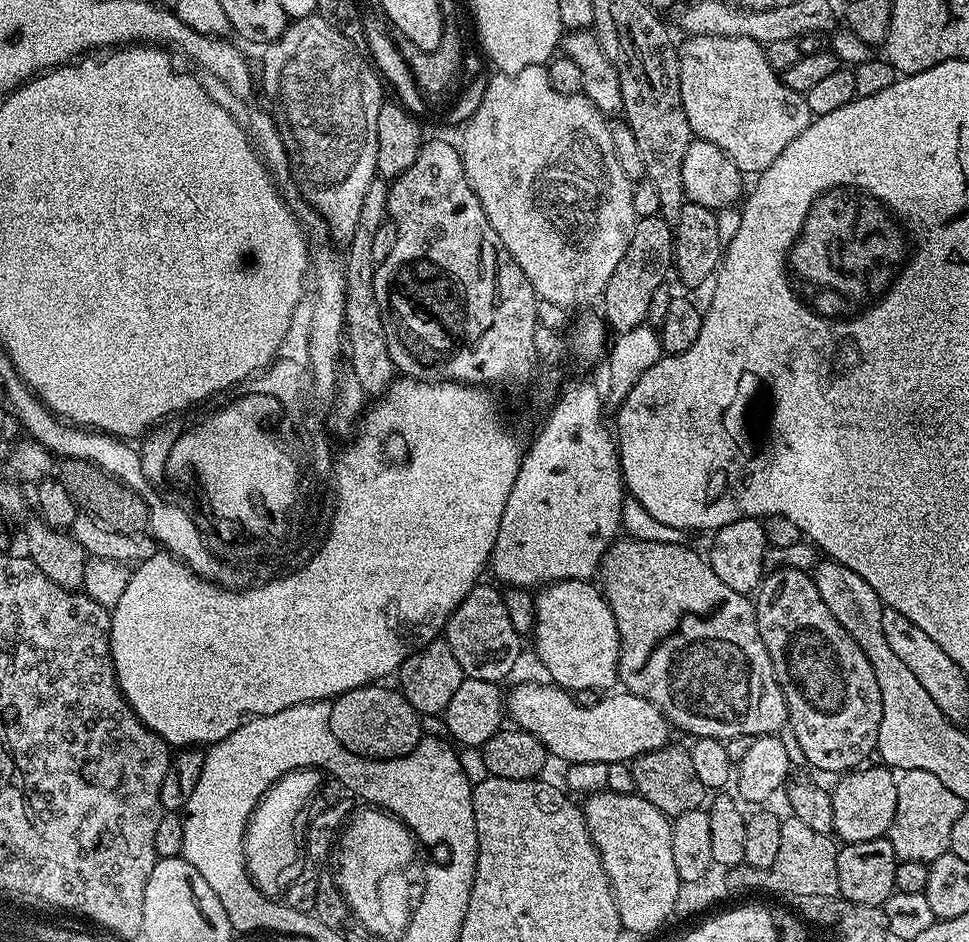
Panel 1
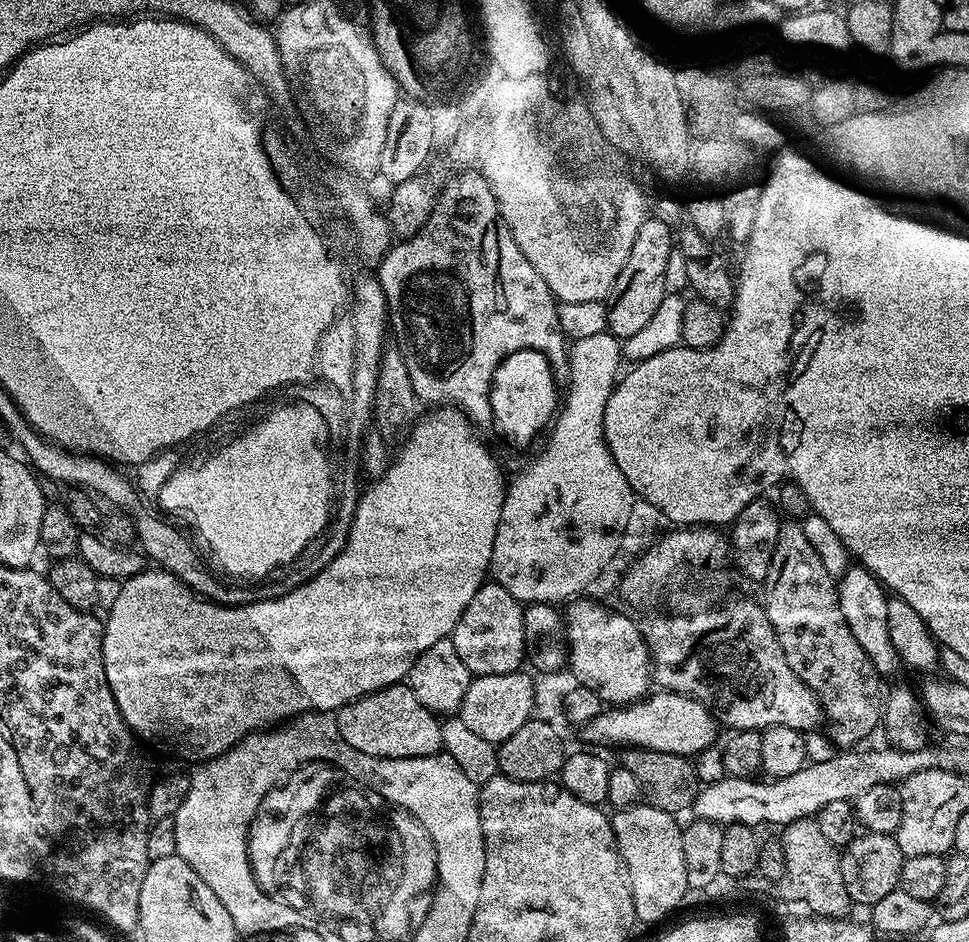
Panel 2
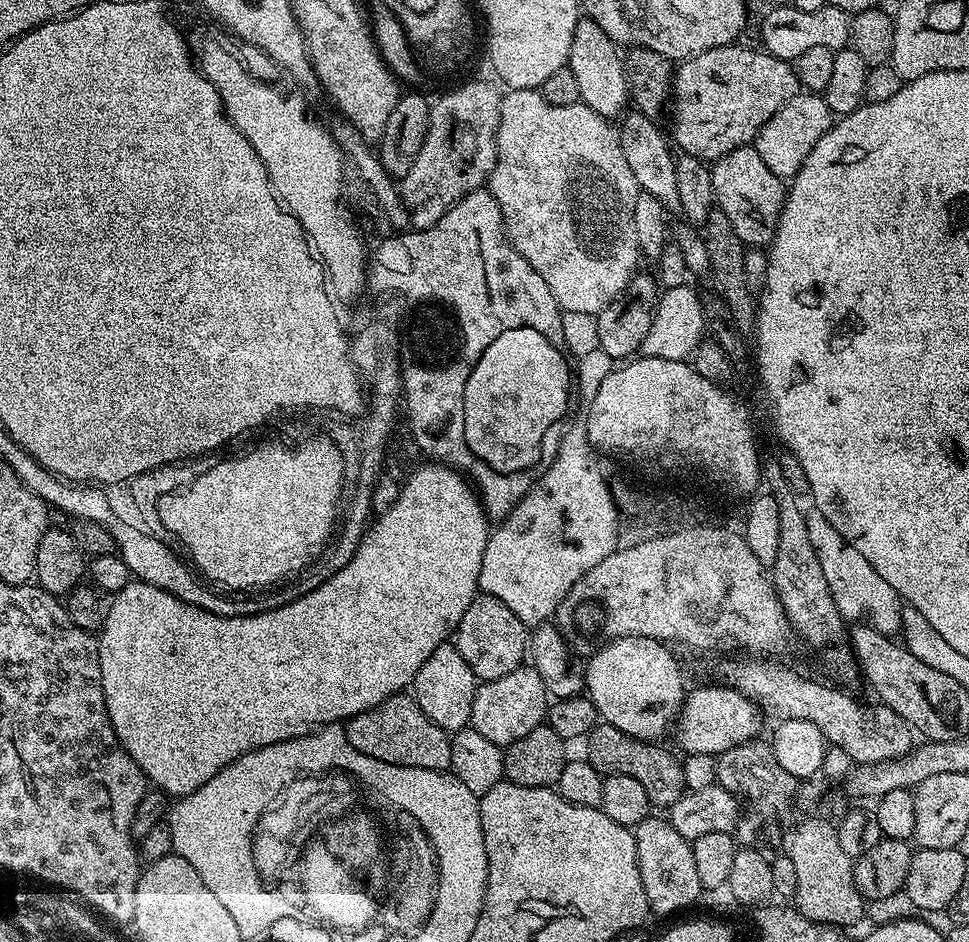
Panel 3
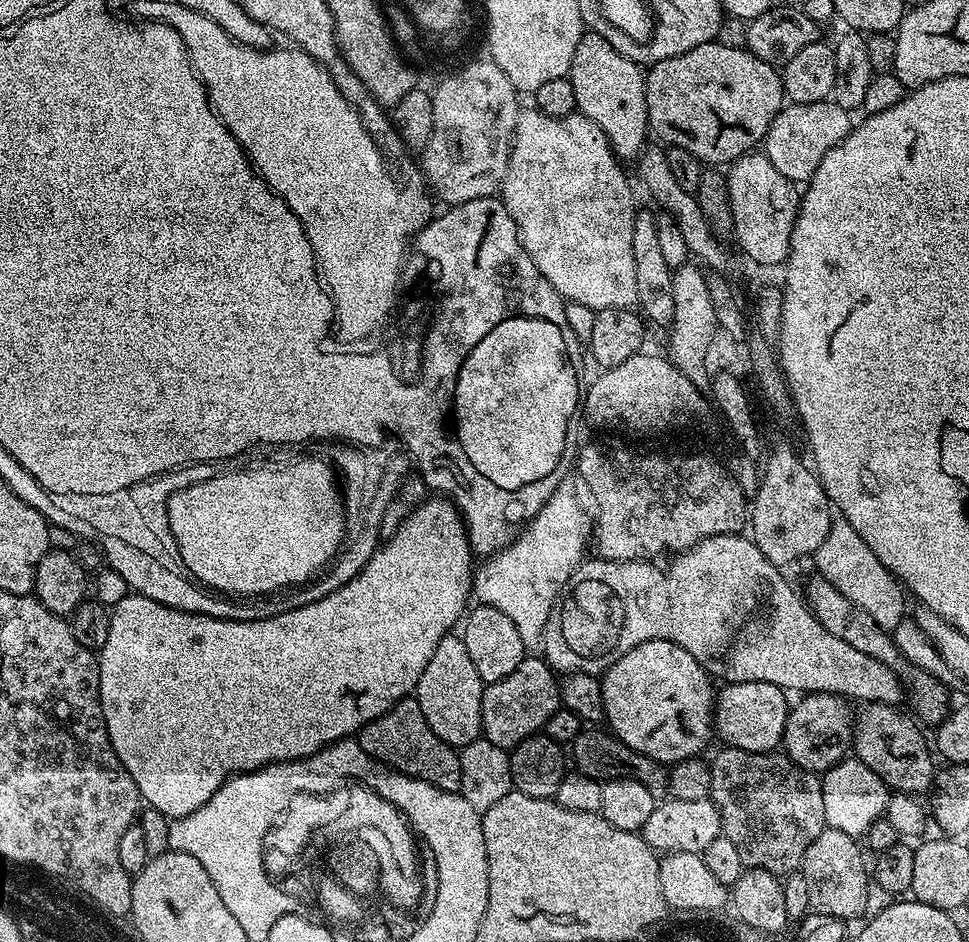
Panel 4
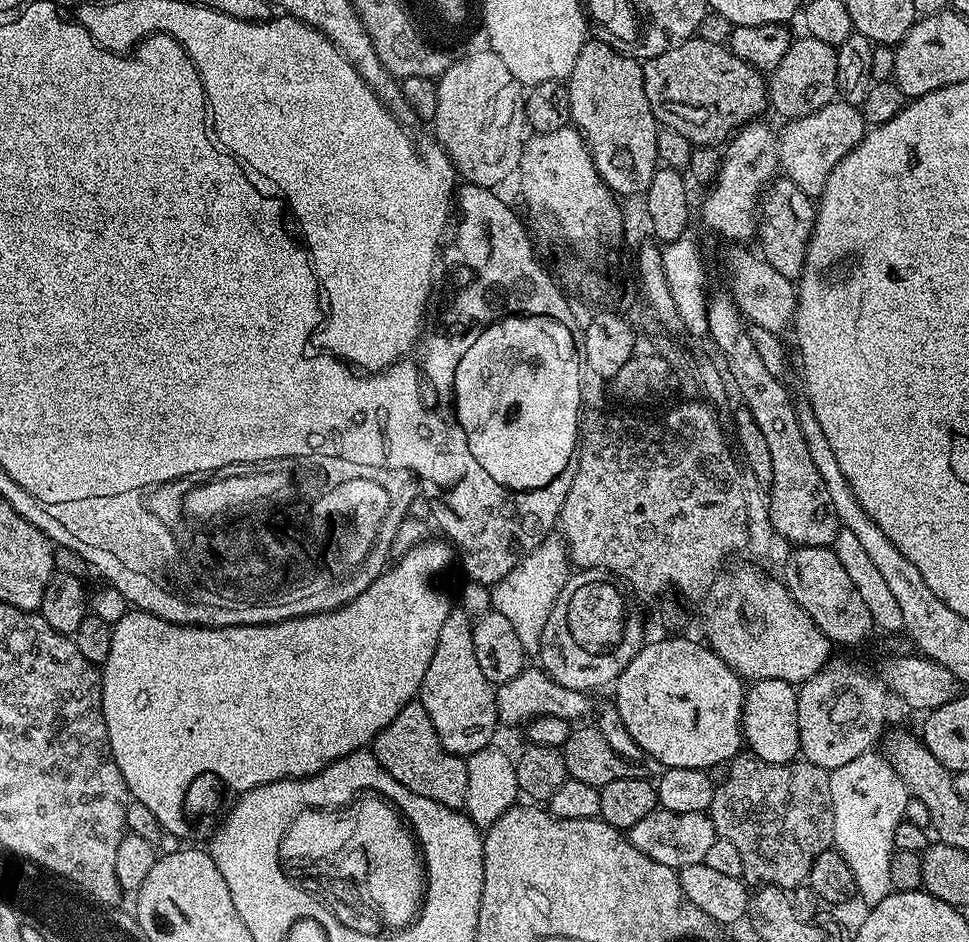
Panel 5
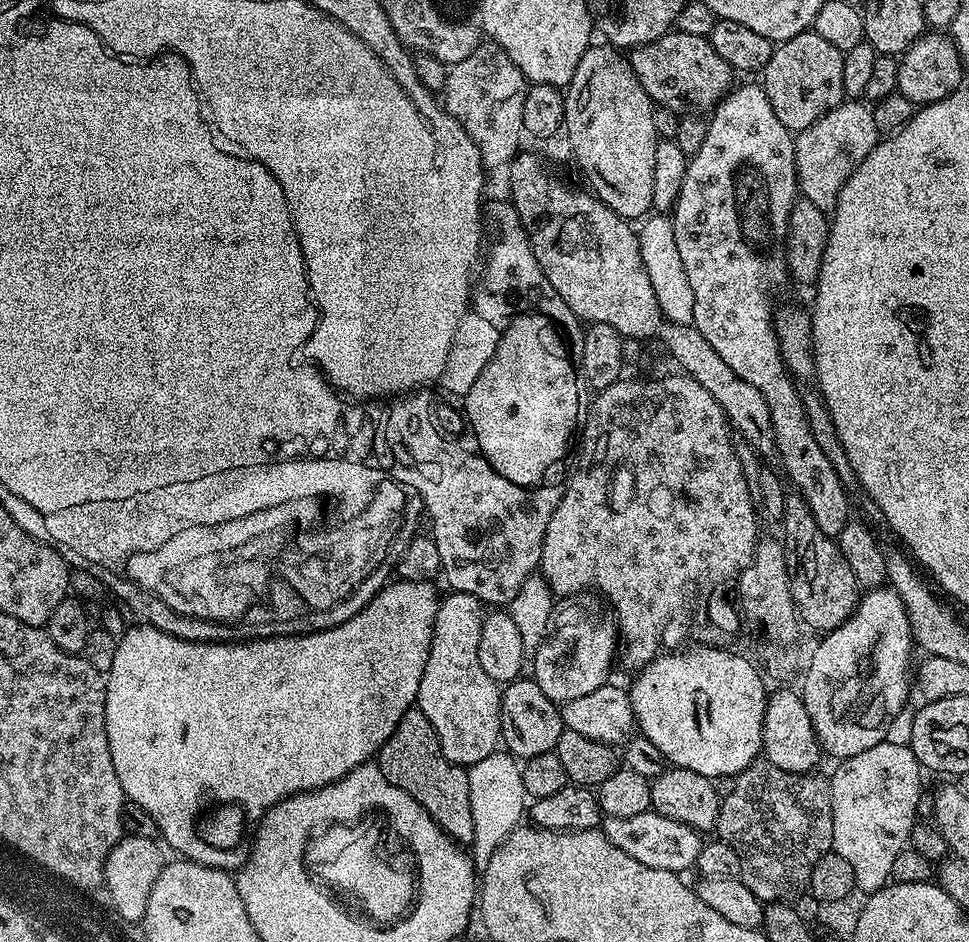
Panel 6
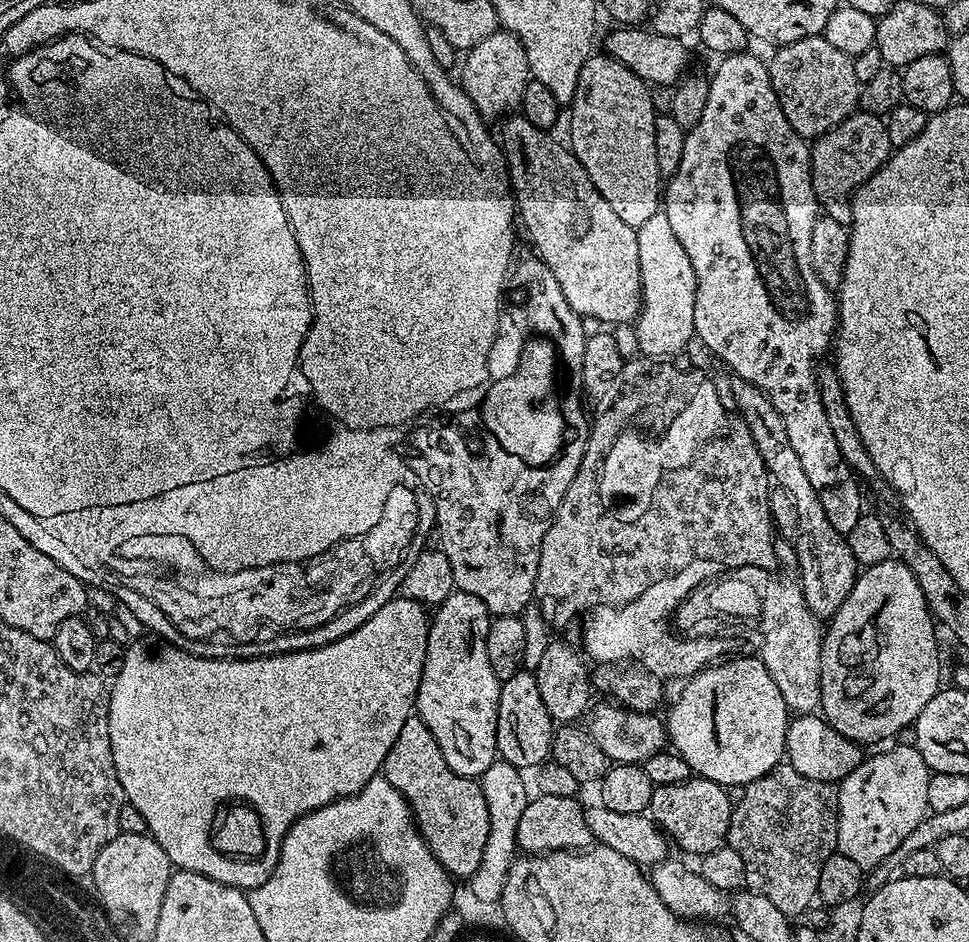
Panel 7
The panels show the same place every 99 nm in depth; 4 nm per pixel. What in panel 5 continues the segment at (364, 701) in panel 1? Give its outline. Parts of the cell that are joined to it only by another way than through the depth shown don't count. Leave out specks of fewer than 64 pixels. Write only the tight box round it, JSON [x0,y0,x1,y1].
[370,699,467,810]

